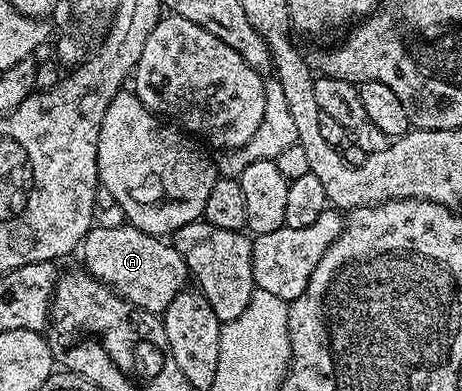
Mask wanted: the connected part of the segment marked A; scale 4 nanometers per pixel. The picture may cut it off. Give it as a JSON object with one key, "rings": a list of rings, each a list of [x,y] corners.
{"rings":[[[95,224],[82,240],[80,254],[85,272],[110,286],[118,296],[155,315],[165,314],[166,308],[188,285],[186,264],[169,240],[153,237],[140,231],[135,225]]]}

